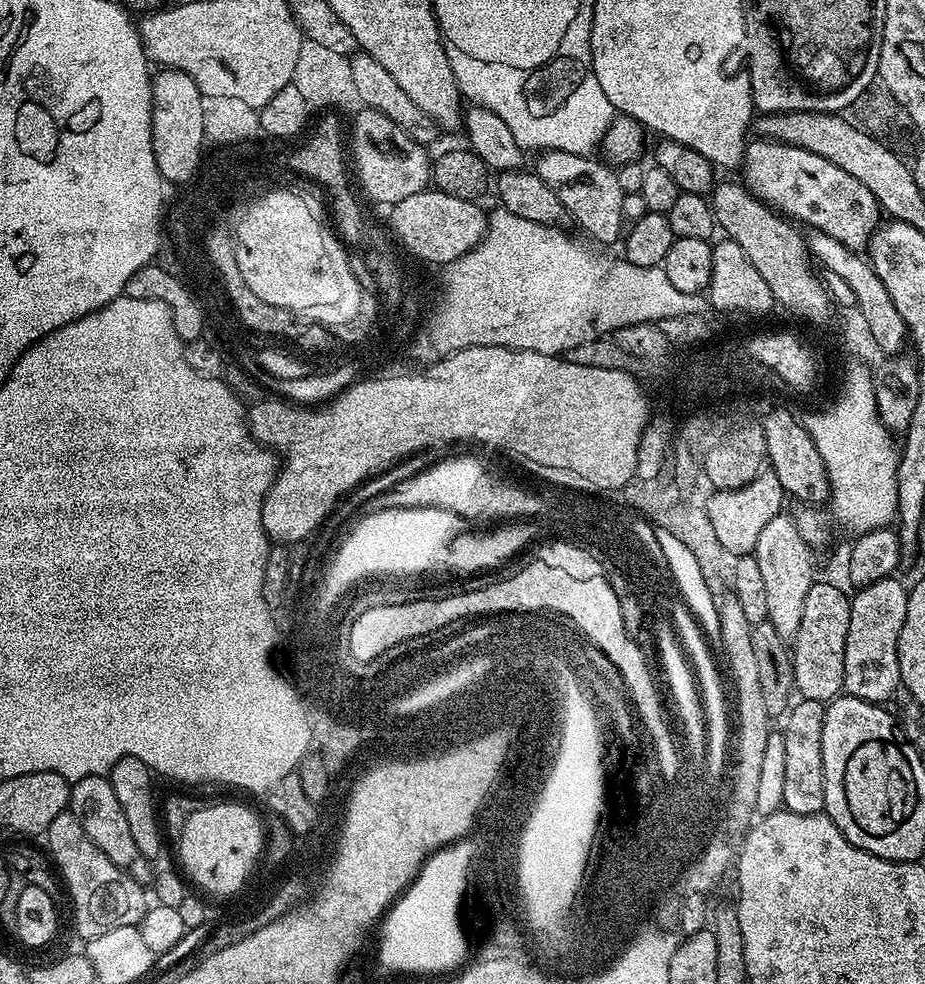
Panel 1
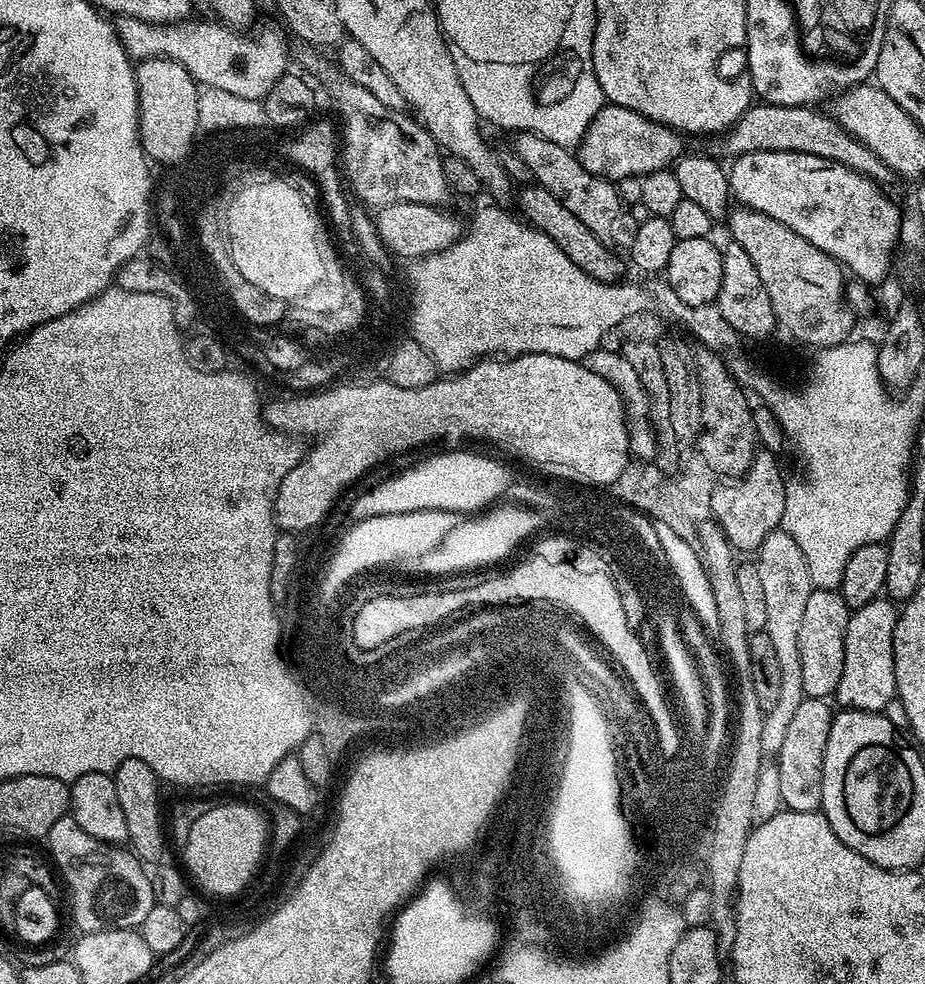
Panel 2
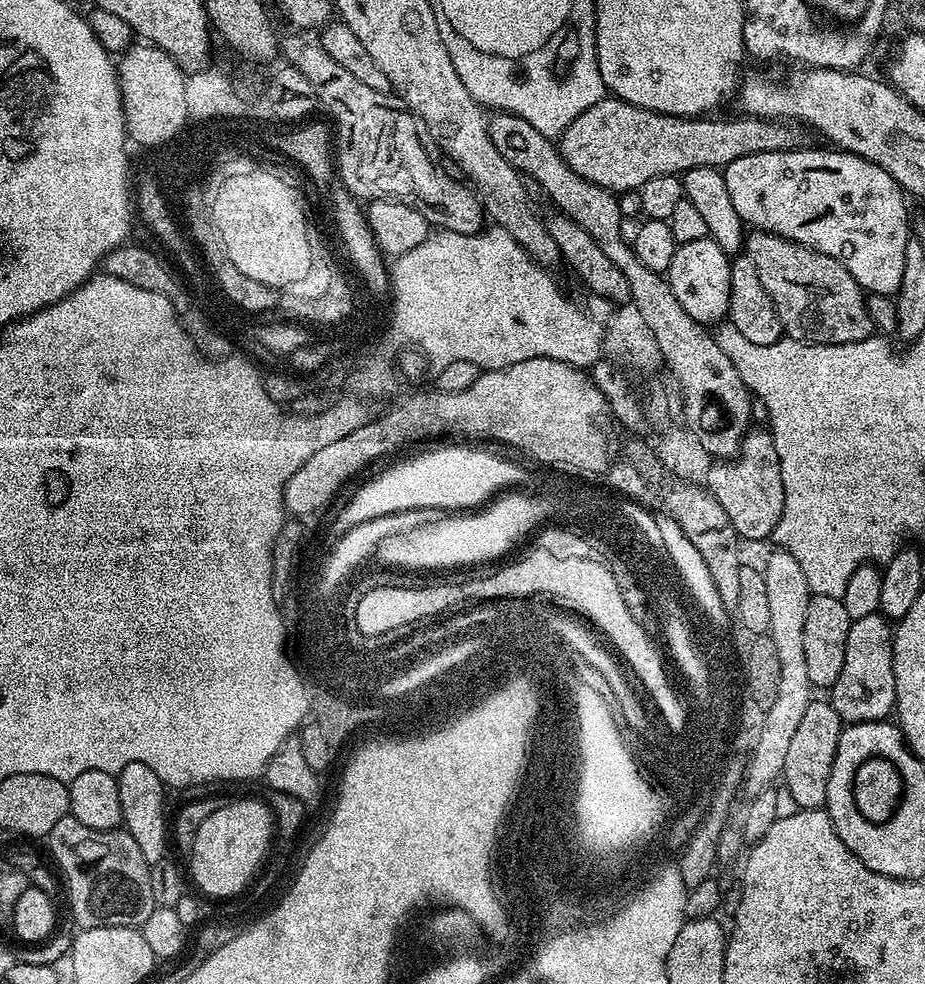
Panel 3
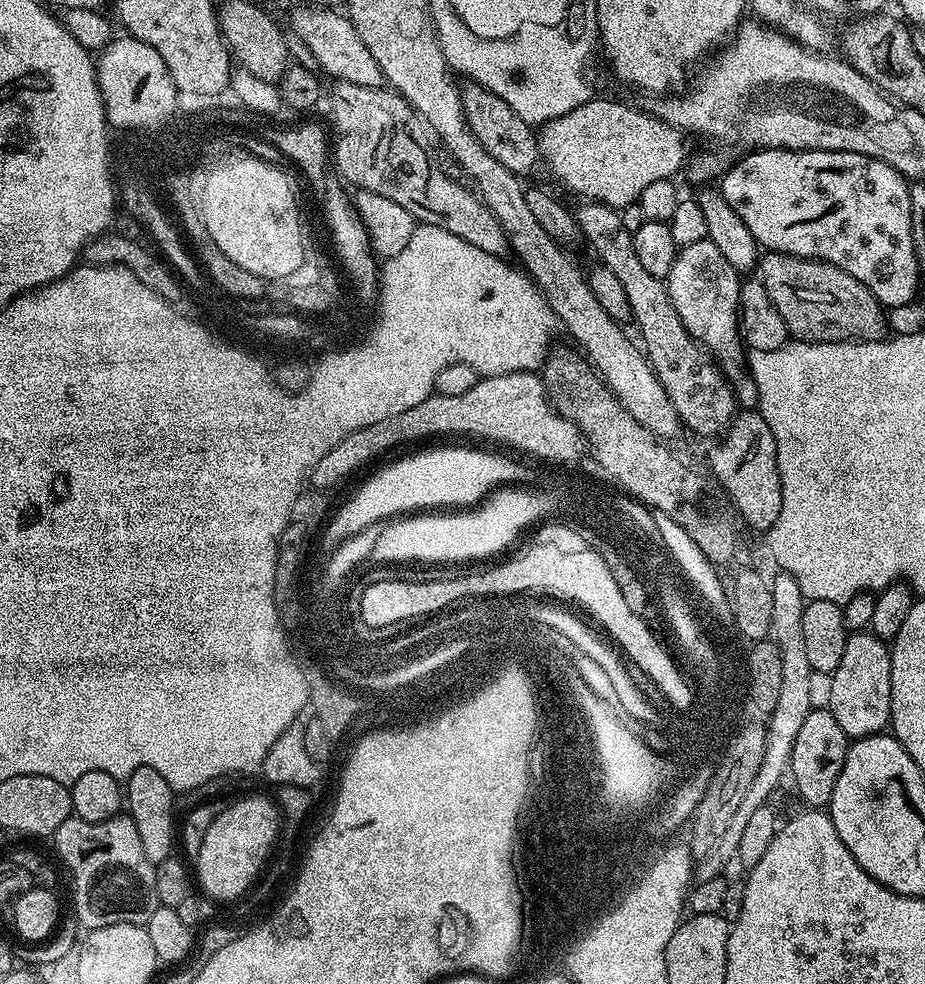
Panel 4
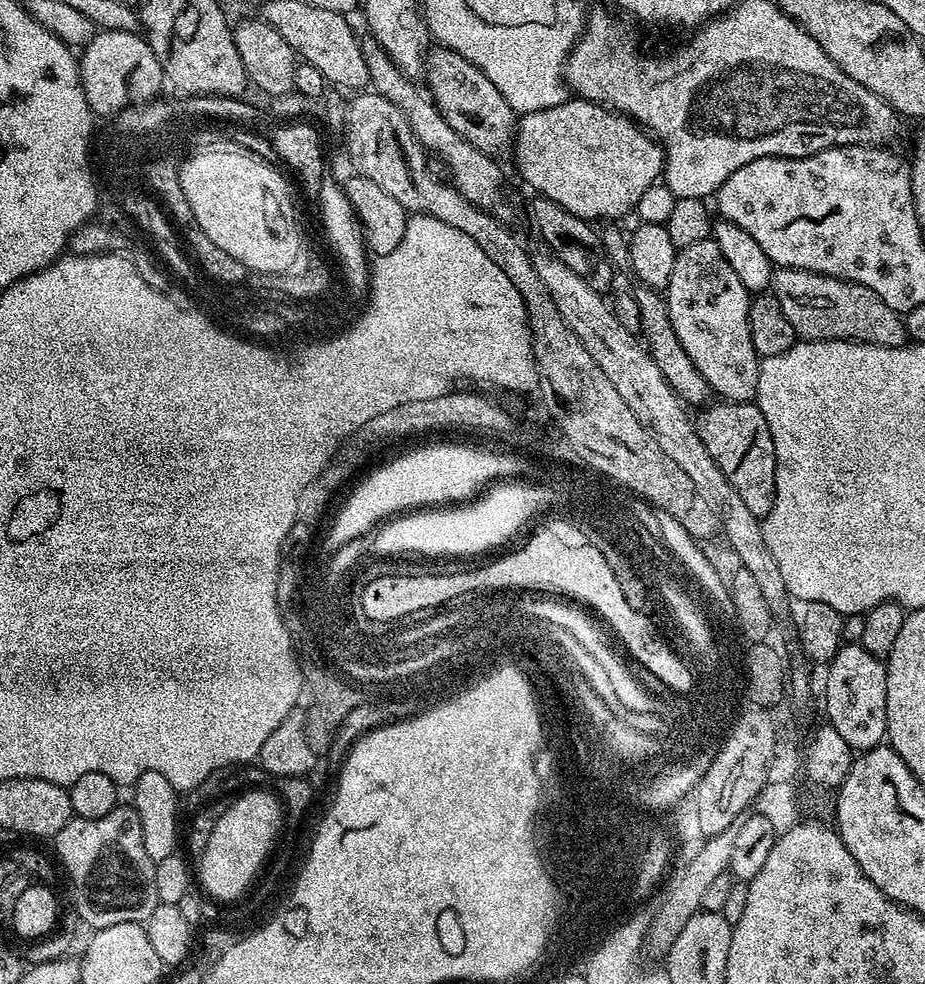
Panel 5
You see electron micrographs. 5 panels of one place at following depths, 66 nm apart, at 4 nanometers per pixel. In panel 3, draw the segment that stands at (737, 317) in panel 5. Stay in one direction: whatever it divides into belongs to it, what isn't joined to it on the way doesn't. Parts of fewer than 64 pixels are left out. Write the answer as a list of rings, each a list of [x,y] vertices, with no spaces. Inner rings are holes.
[[[699,240],[676,245],[674,258],[670,258],[670,266],[666,279],[670,290],[674,290],[674,298],[682,302],[682,310],[690,314],[699,324],[711,325],[711,320],[720,322],[728,315],[731,294],[732,260],[713,240]]]

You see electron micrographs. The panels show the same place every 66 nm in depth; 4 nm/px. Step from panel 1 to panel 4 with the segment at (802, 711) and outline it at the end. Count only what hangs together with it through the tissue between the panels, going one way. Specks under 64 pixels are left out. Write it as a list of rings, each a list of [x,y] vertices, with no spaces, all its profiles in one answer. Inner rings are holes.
[[[813,707],[810,714],[802,721],[802,727],[798,730],[798,738],[794,738],[794,750],[788,759],[790,780],[796,783],[796,792],[805,800],[805,805],[820,810],[827,805],[832,796],[834,782],[838,780],[838,774],[846,760],[850,738],[838,726],[834,714],[828,712],[827,707]]]

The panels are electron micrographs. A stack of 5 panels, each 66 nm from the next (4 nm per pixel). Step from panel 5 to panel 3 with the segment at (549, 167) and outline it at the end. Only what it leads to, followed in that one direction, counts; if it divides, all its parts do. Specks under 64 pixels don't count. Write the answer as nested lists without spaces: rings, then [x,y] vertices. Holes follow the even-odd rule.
[[[605,98],[566,126],[558,138],[558,147],[574,174],[613,194],[621,194],[640,189],[650,178],[662,174],[680,176],[698,166],[722,170],[734,158],[746,158],[746,154],[792,152],[813,143],[813,133],[799,120],[736,116],[734,120],[664,116],[625,100]]]

